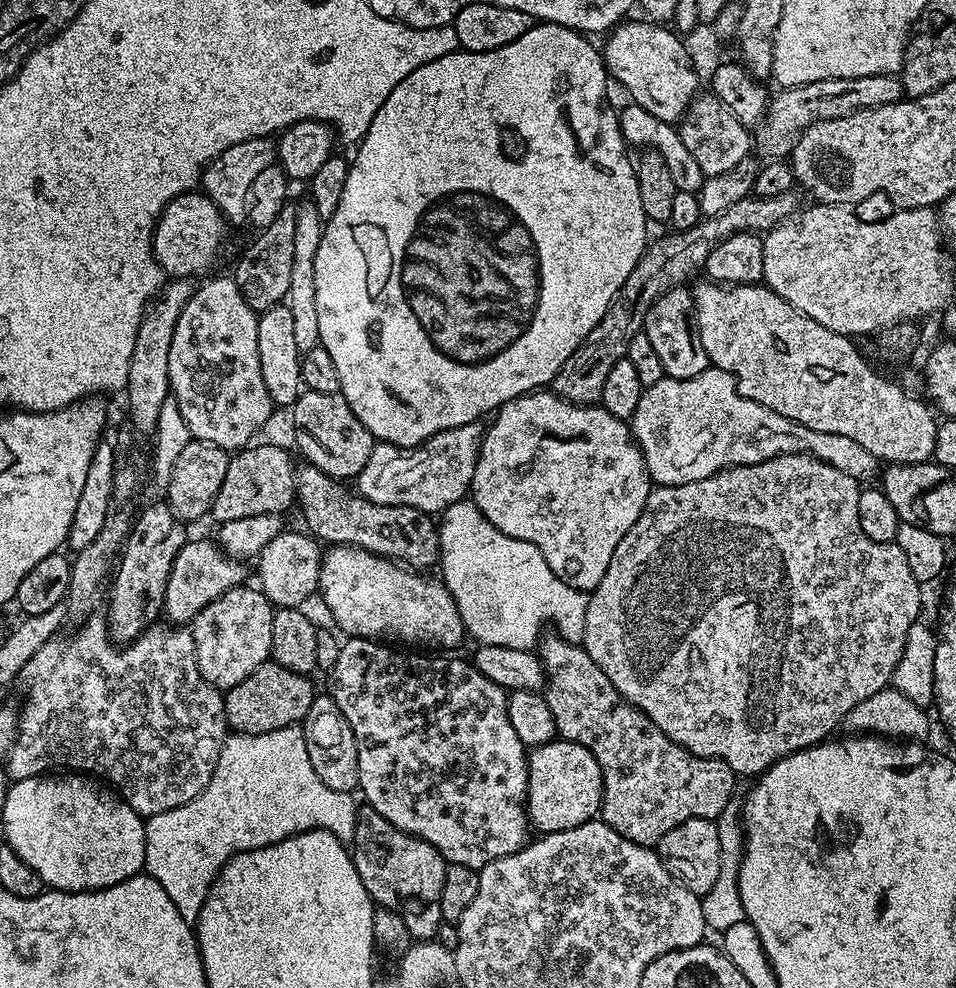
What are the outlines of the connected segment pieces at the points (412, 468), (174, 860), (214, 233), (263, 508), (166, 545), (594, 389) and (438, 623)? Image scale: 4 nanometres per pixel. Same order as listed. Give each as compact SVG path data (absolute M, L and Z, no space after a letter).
M481 421L466 423L465 426L451 427L439 431L418 447L404 451L392 444L375 443L370 454L370 461L356 477L356 490L368 501L379 505L414 506L429 514L439 514L458 500L465 499L471 489L474 468L480 457L481 442L486 431Z
M300 724L282 726L282 730L270 730L266 734L253 736L229 734L224 738L214 774L202 794L190 798L190 802L182 806L174 806L174 810L162 810L162 814L147 817L144 825L144 868L147 875L153 876L158 886L170 894L170 902L174 902L178 914L182 914L188 924L195 925L206 902L208 887L216 881L230 857L277 844L315 828L321 828L339 840L350 842L354 838L358 815L356 798L351 792L330 790L330 786L326 786L322 778L314 774L310 750L306 750L304 729Z
M203 191L183 192L164 208L156 232L152 236L152 252L156 255L160 269L168 278L203 277L208 267L216 260L220 247L224 244L226 221L216 203Z
M253 443L237 451L229 459L226 478L212 503L211 519L220 524L232 522L238 518L255 515L281 515L296 500L296 464L284 448L276 444Z
M164 502L142 509L140 516L138 512L135 517L114 568L110 580L110 599L107 601L108 631L117 645L132 643L161 619L170 570L174 566L174 558L178 558L178 550L182 550L186 543L184 528L185 521L179 520Z
M795 191L778 194L778 198L750 194L742 202L734 202L734 206L730 206L730 210L726 210L721 216L701 218L690 230L672 230L669 231L669 236L660 236L657 240L655 237L638 258L634 270L630 270L630 278L622 282L606 314L602 314L602 322L598 322L598 326L594 326L594 330L586 334L582 346L578 346L578 350L574 350L570 358L566 358L560 372L552 379L551 391L571 404L595 405L602 394L602 386L606 383L606 374L610 374L614 362L627 357L630 338L644 331L646 314L652 303L670 289L683 285L687 276L699 273L706 258L710 258L710 250L714 250L720 240L739 232L763 234L788 217L797 215L796 195Z
M337 544L323 553L320 561L319 599L324 599L335 627L341 633L352 638L388 638L409 640L409 645L419 646L424 650L452 650L466 640L464 623L458 614L458 606L445 586L443 579L432 574L421 574L395 560L387 560L384 556L376 556L361 548L352 548L348 544Z

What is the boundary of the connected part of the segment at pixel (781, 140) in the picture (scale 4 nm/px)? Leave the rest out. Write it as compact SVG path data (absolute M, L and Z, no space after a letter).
M867 75L866 78L822 79L777 91L771 97L763 120L754 132L754 148L764 158L784 158L791 153L801 131L816 121L844 117L858 109L877 108L903 99L902 83L897 75Z

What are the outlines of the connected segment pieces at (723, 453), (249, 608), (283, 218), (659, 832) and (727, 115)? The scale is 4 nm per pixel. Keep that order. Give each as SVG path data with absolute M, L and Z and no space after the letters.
M715 366L702 374L694 374L694 378L675 380L665 376L644 389L630 427L644 456L649 481L665 488L698 482L738 464L757 464L776 456L803 452L834 466L834 470L842 470L842 474L850 474L857 482L872 482L878 476L876 456L858 446L854 438L810 430L810 426L802 426L802 422L794 422L758 402L750 402L738 394L735 378Z
M248 587L232 588L222 594L190 622L198 670L206 682L221 690L238 686L242 678L250 678L258 666L269 663L272 655L270 630L274 605L259 587Z
M287 202L270 226L261 229L258 238L245 250L232 270L232 277L239 292L258 314L283 303L290 288L292 262L294 261L297 207Z
M558 634L551 635L541 635L538 641L540 665L544 667L546 677L542 695L550 706L550 714L554 714L556 736L586 746L602 770L604 801L600 804L600 812L604 823L630 842L656 846L667 832L682 822L694 818L715 821L720 817L724 807L734 800L732 791L736 788L738 776L731 766L724 760L695 756L681 744L675 744L670 737L662 734L662 730L658 730L658 726L654 726L654 722L650 722L645 712L639 712L629 700L618 694L618 690L614 690L614 682L602 674L598 662L586 654L584 647L572 644Z
M711 94L699 95L689 104L683 119L679 121L678 131L686 150L695 158L706 178L728 173L745 163L748 152L752 150L749 127Z

